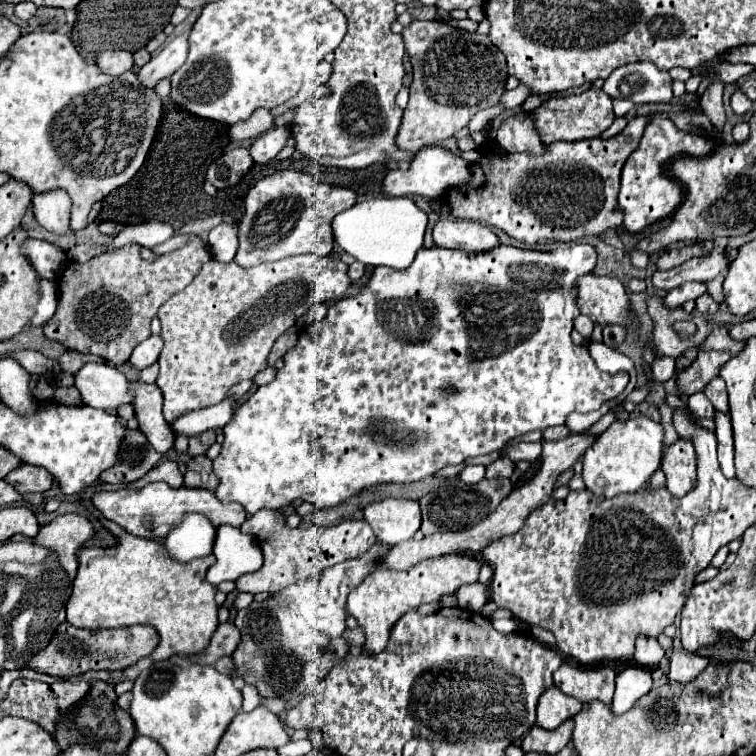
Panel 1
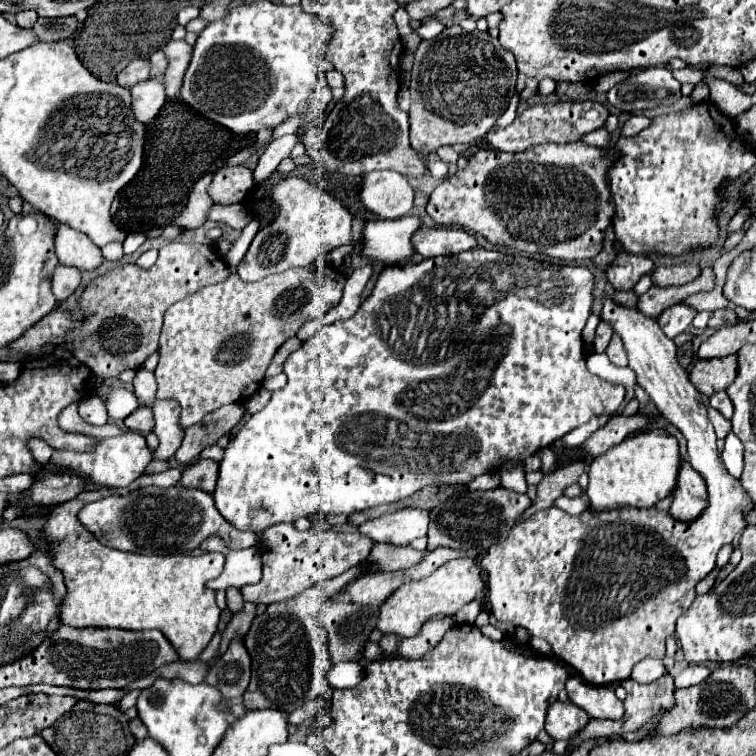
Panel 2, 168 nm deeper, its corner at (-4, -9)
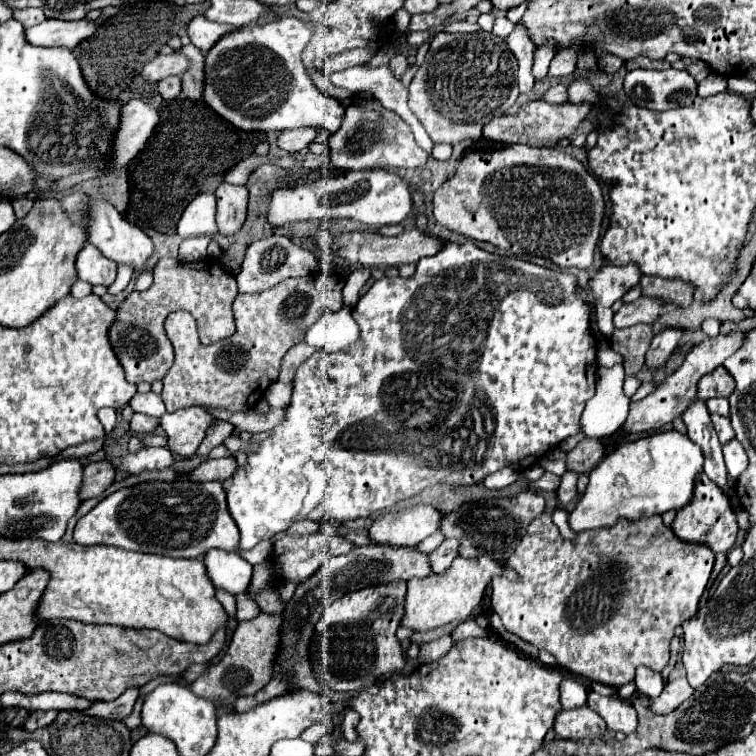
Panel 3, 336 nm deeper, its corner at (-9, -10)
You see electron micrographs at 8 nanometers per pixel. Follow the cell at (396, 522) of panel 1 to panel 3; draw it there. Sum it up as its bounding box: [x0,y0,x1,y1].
[370,505,442,545]

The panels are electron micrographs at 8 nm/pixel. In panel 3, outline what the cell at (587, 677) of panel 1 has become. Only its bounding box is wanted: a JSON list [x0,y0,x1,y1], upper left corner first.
[588,693,638,733]

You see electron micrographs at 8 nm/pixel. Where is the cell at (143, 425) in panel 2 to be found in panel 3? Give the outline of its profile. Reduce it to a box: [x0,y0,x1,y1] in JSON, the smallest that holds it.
[130,413,158,433]

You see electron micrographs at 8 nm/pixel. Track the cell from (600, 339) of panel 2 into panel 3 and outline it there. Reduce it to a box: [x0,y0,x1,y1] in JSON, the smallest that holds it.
[590,265,640,343]

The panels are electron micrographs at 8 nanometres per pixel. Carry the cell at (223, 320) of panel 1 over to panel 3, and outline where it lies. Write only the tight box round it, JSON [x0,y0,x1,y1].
[162,273,344,413]

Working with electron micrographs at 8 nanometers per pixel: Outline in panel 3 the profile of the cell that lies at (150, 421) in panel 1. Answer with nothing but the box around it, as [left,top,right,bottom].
[160,407,216,457]

